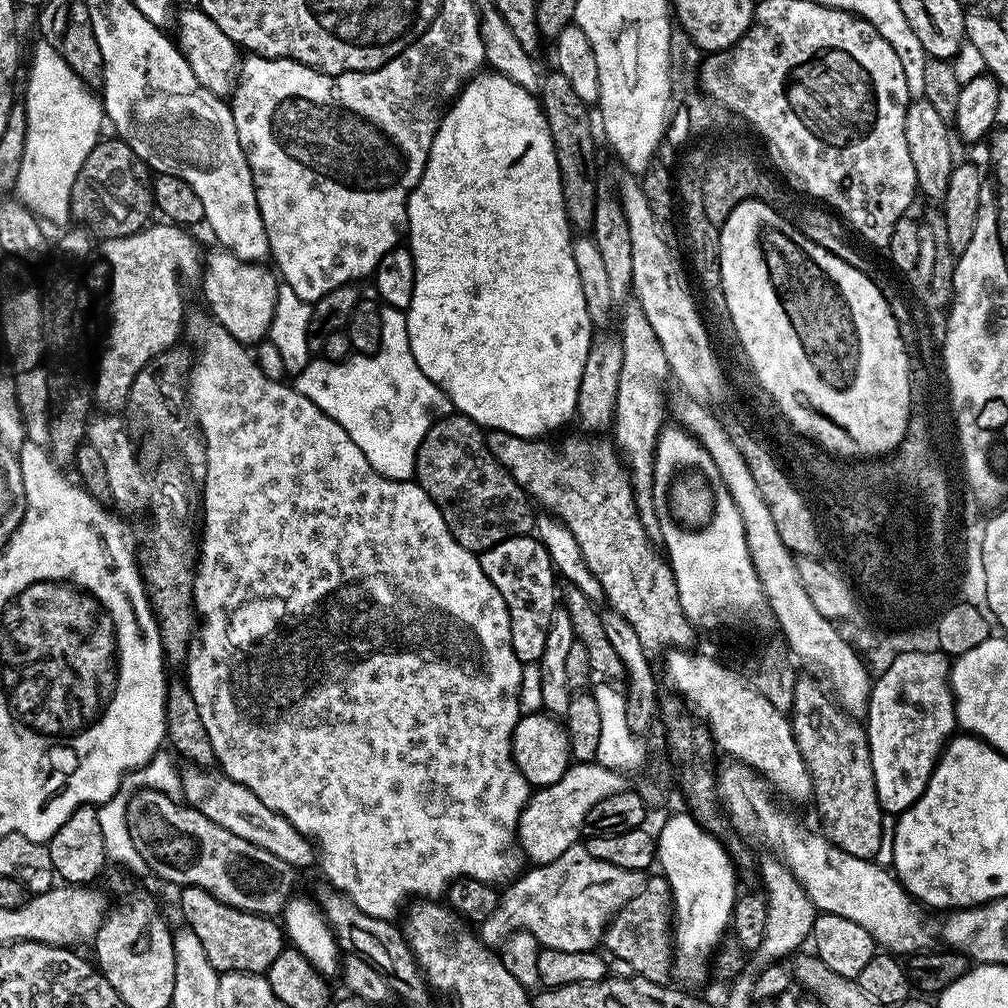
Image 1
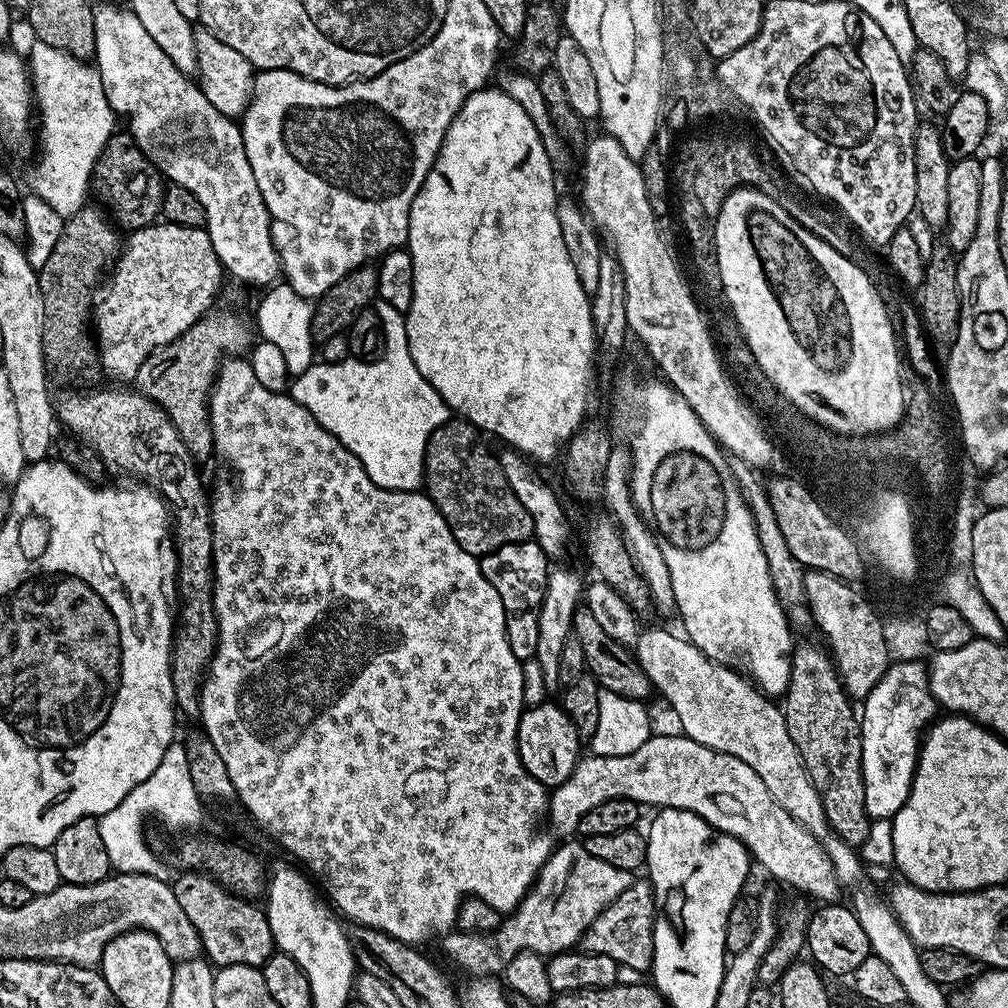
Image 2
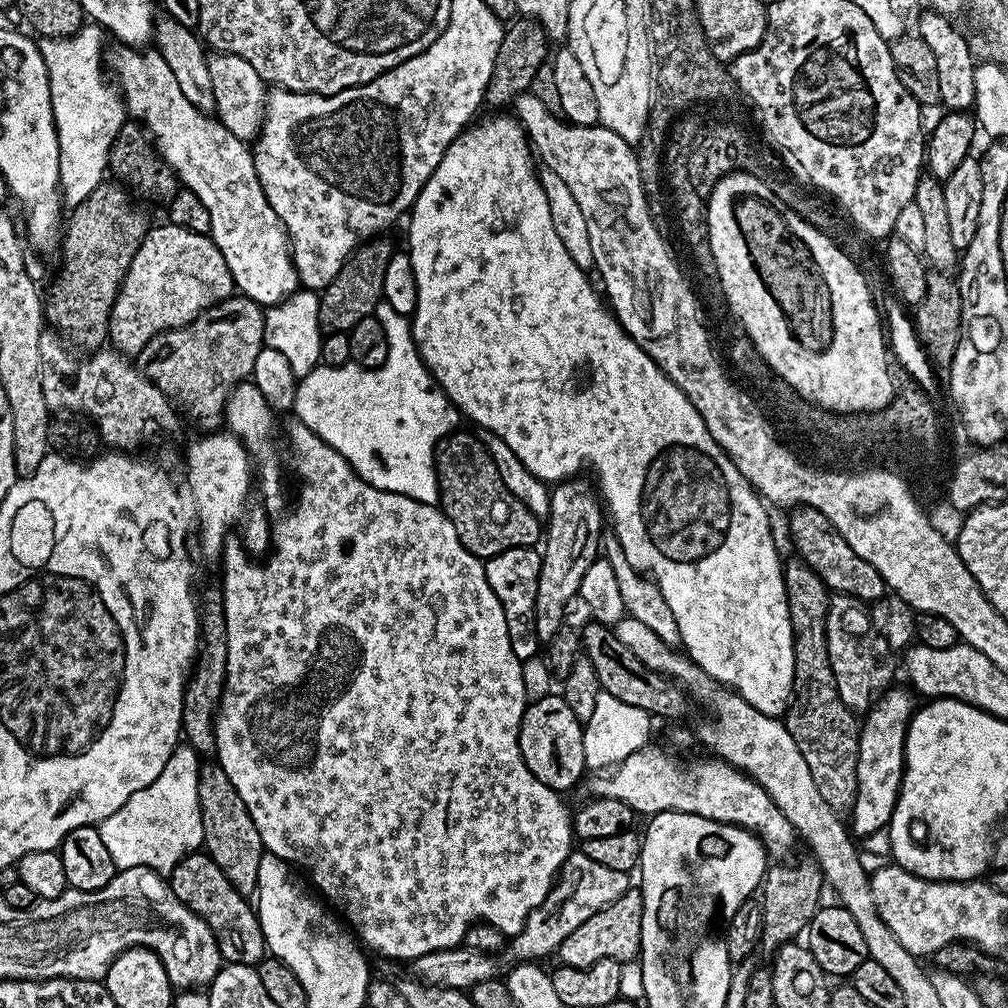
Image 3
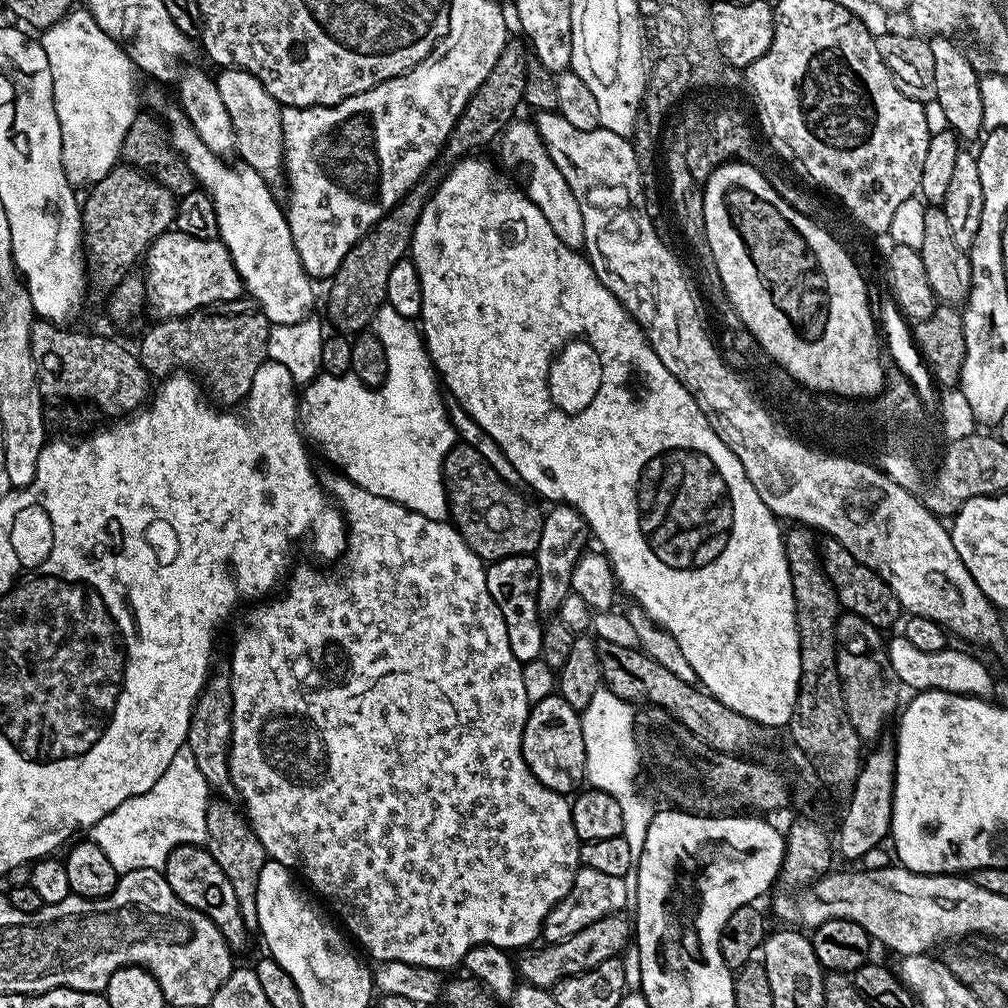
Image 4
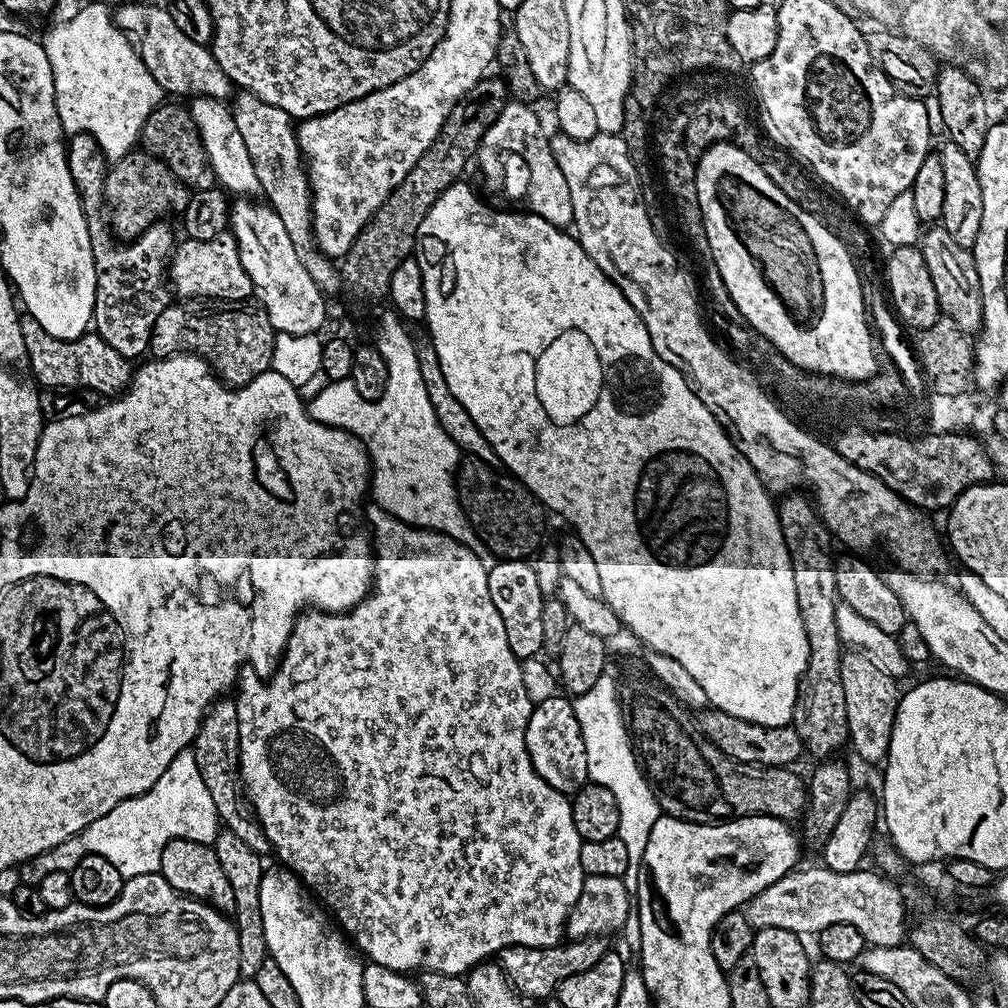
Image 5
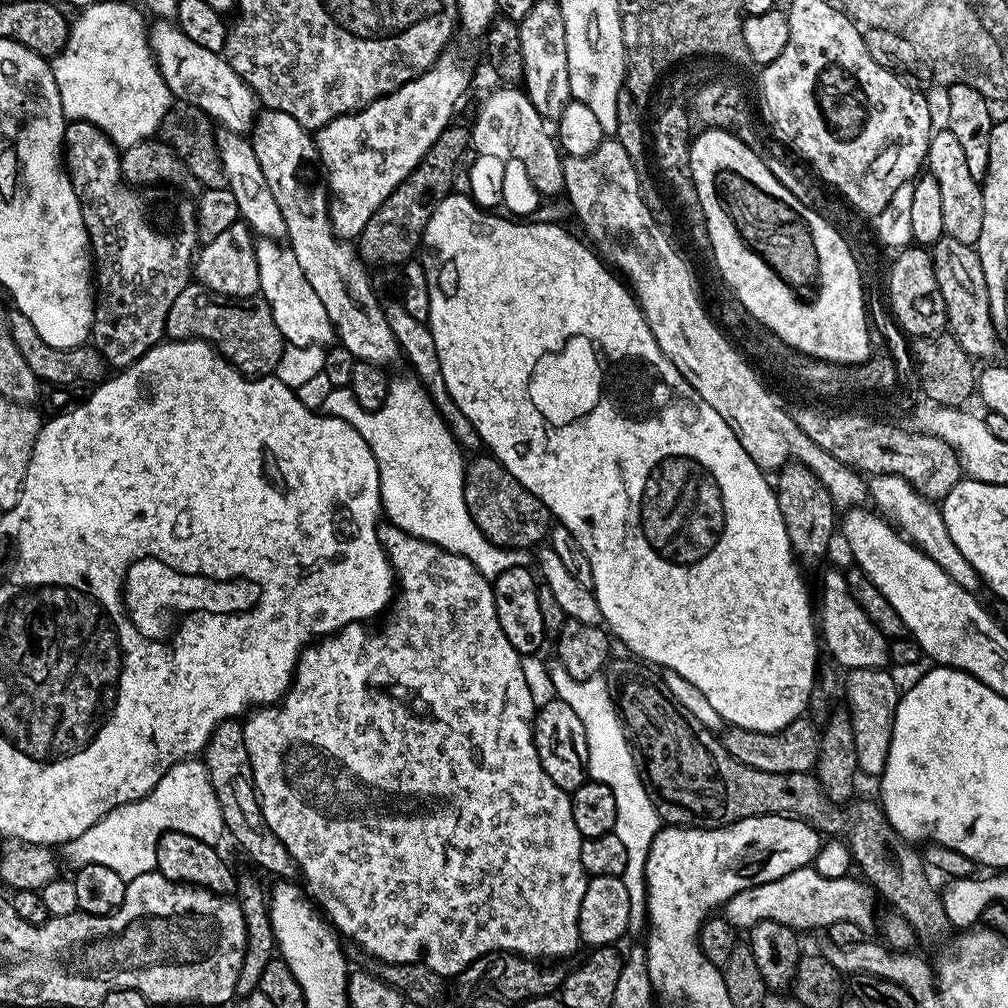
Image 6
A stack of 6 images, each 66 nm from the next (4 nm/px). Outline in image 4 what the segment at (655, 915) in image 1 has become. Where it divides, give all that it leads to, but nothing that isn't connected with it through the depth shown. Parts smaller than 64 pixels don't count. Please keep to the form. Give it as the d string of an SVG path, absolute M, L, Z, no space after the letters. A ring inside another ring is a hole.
M625 913L603 916L598 922L583 927L570 938L558 943L545 943L538 947L521 949L515 959L515 967L519 977L527 984L536 985L539 988L551 989L564 977L572 977L574 974L589 972L604 961L619 957L620 953L632 940L632 922Z

